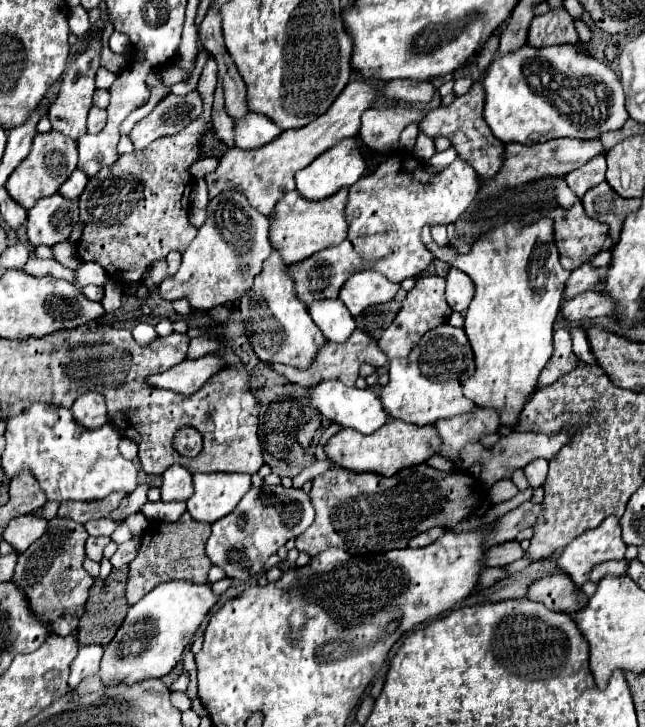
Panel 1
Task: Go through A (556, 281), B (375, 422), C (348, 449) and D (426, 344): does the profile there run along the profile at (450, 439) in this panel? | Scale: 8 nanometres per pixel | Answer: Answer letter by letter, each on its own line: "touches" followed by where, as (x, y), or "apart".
A: touches (496, 411)
B: apart
C: touches (439, 438)
D: touches (454, 415)

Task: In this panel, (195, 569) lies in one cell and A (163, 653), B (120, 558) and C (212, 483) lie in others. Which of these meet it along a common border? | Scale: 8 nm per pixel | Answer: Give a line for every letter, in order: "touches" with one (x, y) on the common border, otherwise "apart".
A: touches (165, 581)
B: touches (138, 550)
C: touches (196, 520)

